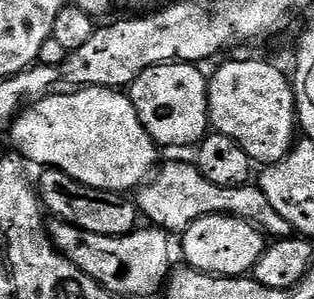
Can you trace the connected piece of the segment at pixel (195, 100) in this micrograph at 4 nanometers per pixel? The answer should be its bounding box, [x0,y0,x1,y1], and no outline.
[130,63,210,148]

